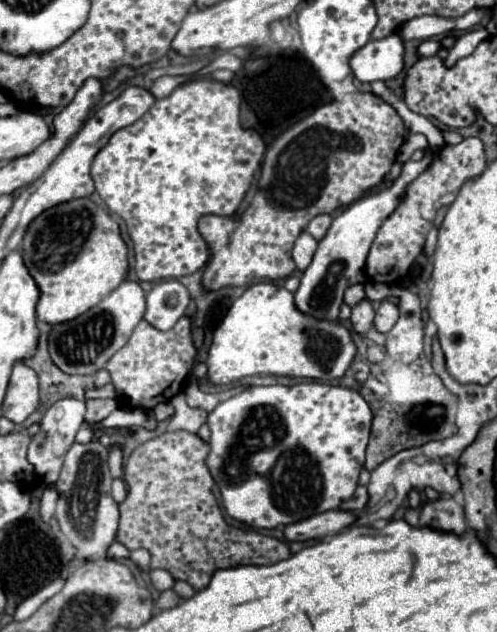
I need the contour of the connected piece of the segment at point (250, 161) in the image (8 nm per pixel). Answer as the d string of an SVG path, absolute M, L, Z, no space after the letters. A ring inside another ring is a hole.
M213 79L183 83L169 97L157 99L141 119L115 131L95 155L91 165L95 189L107 207L125 221L135 249L135 271L141 281L183 277L199 271L209 261L209 245L203 241L197 221L203 215L231 217L243 201L267 147L261 133L241 127L241 102L241 92L229 83Z

